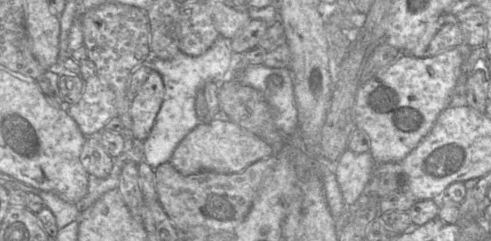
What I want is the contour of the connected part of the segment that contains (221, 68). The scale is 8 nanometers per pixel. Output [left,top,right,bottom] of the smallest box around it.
[143,35,242,169]

